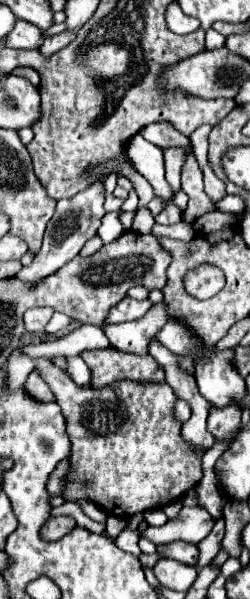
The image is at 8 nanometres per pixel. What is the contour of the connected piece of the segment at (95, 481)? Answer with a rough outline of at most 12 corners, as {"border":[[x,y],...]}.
{"border":[[35,370],[71,438],[65,500],[129,518],[179,500],[201,456],[169,384]]}

